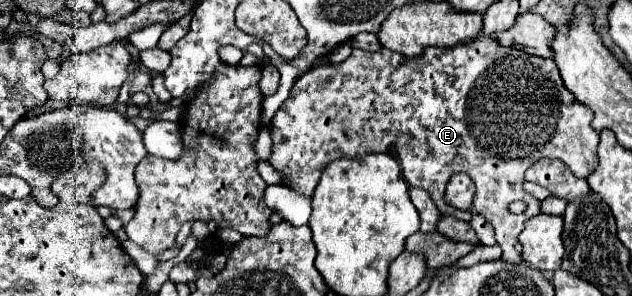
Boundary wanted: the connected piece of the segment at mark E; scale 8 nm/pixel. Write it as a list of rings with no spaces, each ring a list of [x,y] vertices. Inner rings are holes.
[[[485,34],[465,46],[453,46],[453,50],[429,48],[421,58],[405,58],[387,48],[377,52],[355,48],[345,62],[313,66],[297,78],[289,98],[273,118],[273,156],[269,162],[283,172],[295,192],[311,196],[323,172],[323,160],[325,166],[329,166],[329,162],[337,158],[359,158],[373,152],[393,154],[403,166],[405,182],[427,190],[441,214],[465,222],[469,222],[473,214],[481,214],[495,230],[495,240],[503,250],[501,258],[519,264],[523,260],[515,250],[515,238],[525,228],[525,222],[541,212],[541,200],[523,188],[525,170],[547,156],[563,160],[577,178],[587,178],[597,166],[599,144],[599,134],[591,128],[591,120],[591,110],[585,110],[563,86],[553,58],[539,58],[505,48]],[[457,172],[469,174],[477,188],[471,210],[457,210],[445,202],[445,186]],[[515,200],[527,204],[523,214],[509,212],[509,204]]]

